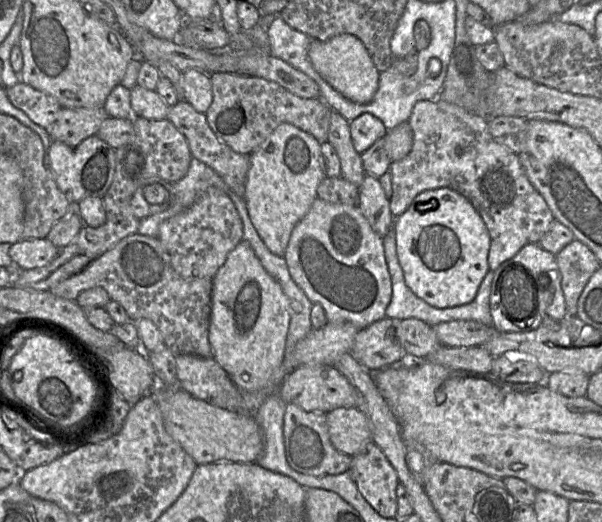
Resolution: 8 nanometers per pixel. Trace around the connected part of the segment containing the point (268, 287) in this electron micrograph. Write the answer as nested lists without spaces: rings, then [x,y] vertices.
[[[242,240],[228,254],[225,263],[212,278],[209,323],[209,342],[214,352],[214,360],[241,391],[256,392],[270,384],[270,379],[284,360],[290,319],[288,297],[263,268],[249,243]]]

